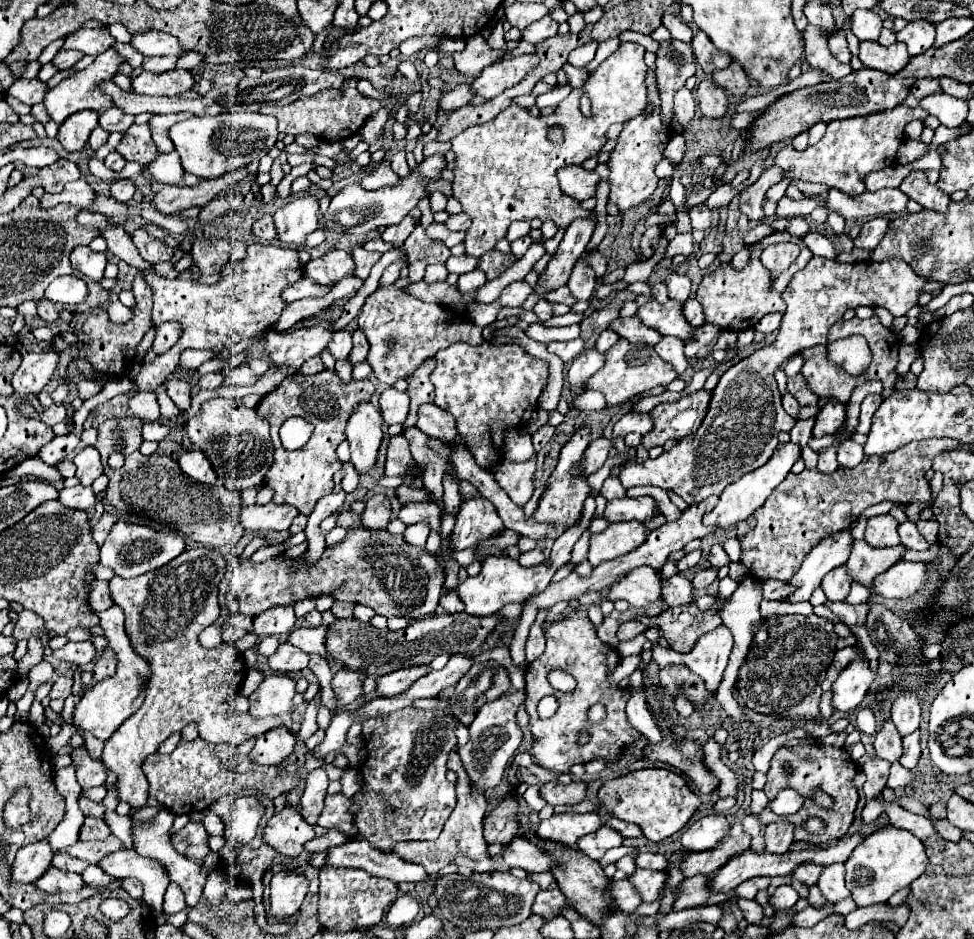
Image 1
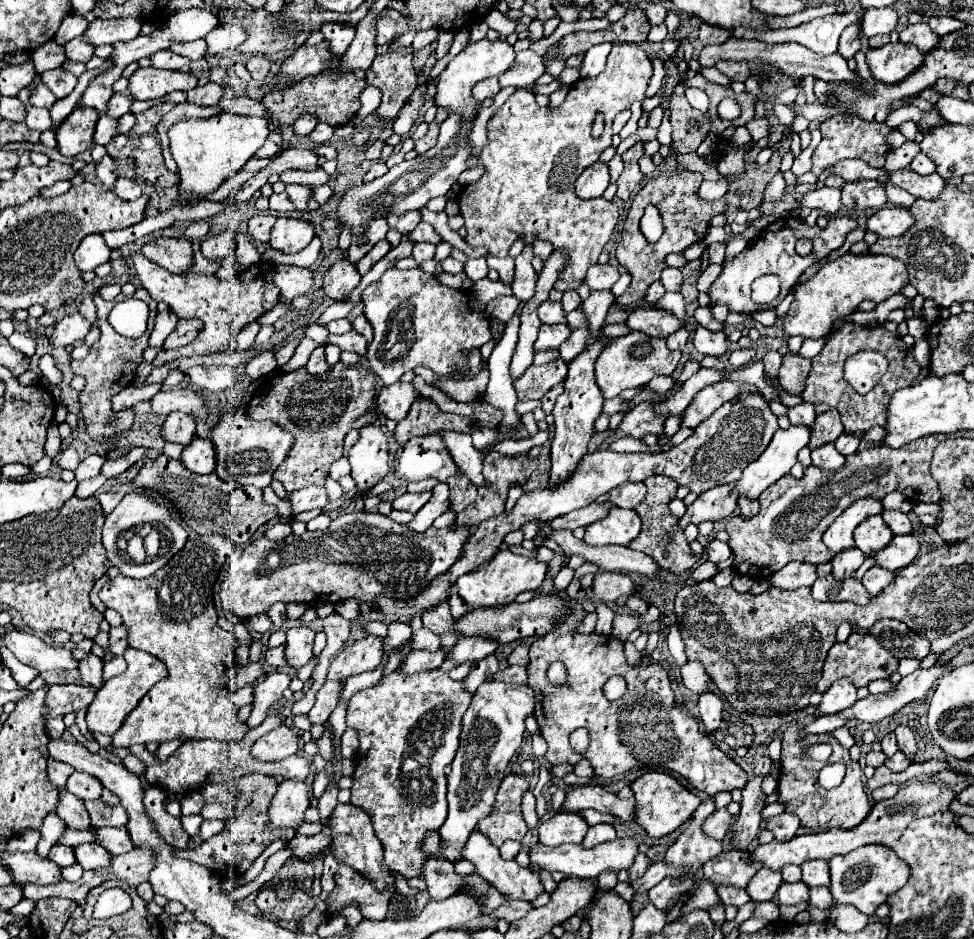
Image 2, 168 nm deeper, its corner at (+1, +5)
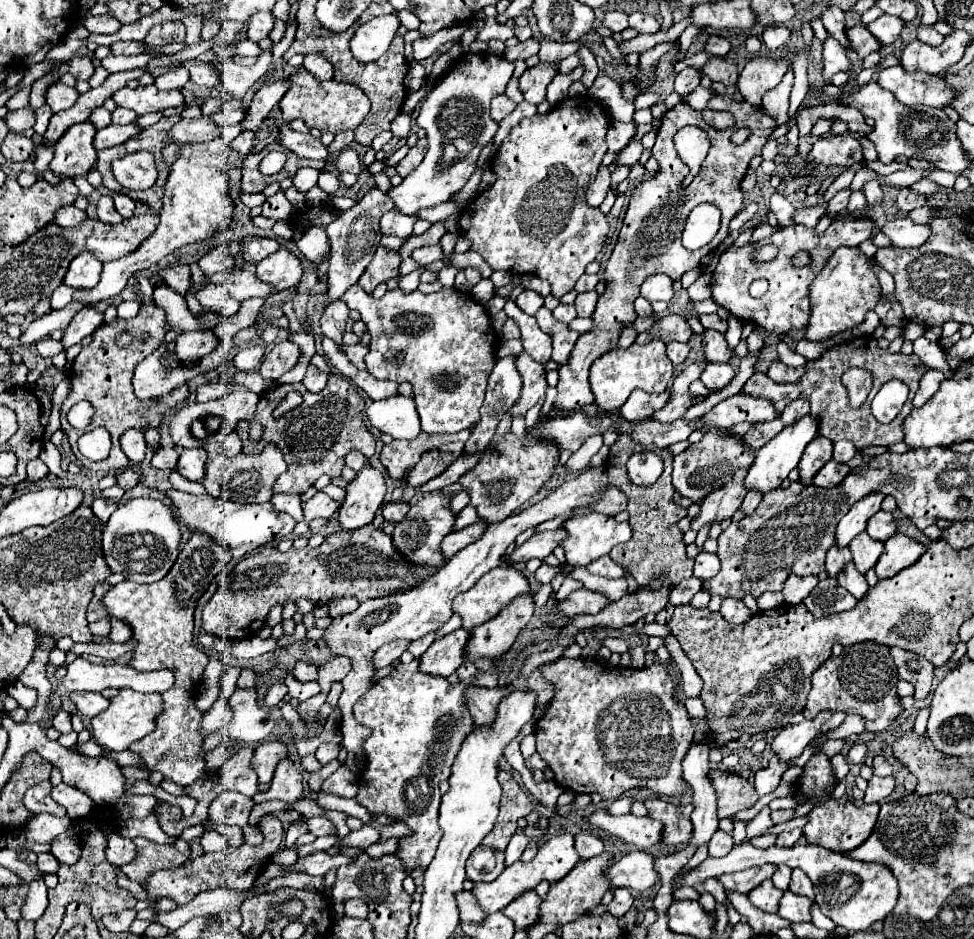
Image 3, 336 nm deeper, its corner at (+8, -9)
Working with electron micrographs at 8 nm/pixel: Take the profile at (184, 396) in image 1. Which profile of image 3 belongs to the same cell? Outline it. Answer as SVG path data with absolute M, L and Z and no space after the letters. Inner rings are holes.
M162 446L154 452L154 458L152 458L152 466L154 468L164 468L164 470L172 470L178 462L178 456L180 456L180 450L176 450L174 446Z

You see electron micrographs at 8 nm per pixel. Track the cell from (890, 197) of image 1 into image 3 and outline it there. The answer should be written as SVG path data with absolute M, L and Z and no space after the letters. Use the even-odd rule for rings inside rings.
M858 190L858 192L852 192L852 196L850 196L850 202L848 202L848 210L854 210L854 212L862 212L862 210L866 210L868 208L868 204L866 204L866 198L864 198L864 194Z

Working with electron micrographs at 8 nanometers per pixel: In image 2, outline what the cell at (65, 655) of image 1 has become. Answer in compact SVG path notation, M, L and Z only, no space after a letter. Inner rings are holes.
M89 654L85 660L81 660L79 664L79 676L83 680L85 686L91 686L91 688L101 688L103 686L103 662L95 656L95 654Z

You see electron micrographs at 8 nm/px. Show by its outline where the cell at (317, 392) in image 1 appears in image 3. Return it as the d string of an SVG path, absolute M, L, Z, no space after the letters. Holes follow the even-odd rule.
M330 374L328 384L322 392L312 394L308 392L302 382L296 384L278 384L274 390L264 392L260 396L260 402L256 406L256 414L252 420L242 420L236 428L236 434L240 436L242 444L252 440L250 438L250 426L260 424L264 428L260 442L274 442L282 452L284 460L288 464L288 470L278 478L274 484L274 494L286 492L286 494L304 494L322 474L328 476L340 476L340 470L344 468L344 456L350 450L360 450L366 458L374 454L374 436L364 424L364 398L362 392L344 376ZM288 392L298 392L304 402L290 412L286 412L280 418L274 418L274 410L280 406L280 402L286 398Z

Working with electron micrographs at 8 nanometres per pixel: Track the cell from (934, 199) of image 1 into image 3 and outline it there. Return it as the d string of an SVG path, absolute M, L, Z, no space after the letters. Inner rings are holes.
M902 188L902 190L898 192L896 206L898 206L902 212L910 212L910 210L914 210L914 208L922 208L924 204L926 204L926 196L914 192L912 188Z

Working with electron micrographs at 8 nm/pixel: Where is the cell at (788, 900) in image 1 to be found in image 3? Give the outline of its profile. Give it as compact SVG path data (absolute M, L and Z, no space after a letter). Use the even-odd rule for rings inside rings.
M786 890L780 900L778 916L786 918L790 922L810 922L810 906L812 906L812 902L808 898L802 898L802 896Z

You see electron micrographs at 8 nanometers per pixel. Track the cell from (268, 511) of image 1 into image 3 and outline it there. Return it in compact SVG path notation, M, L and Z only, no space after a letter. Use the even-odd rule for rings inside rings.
M316 492L312 498L308 498L304 504L302 504L302 510L304 510L304 520L310 522L314 518L332 518L338 510L340 502L332 500L330 496L326 496L324 492Z

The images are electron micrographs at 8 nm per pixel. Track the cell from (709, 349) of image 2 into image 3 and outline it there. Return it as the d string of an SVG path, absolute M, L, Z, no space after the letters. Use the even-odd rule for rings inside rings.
M706 362L706 368L700 376L700 380L708 390L720 390L732 378L734 378L734 370L728 364L720 364L720 362Z

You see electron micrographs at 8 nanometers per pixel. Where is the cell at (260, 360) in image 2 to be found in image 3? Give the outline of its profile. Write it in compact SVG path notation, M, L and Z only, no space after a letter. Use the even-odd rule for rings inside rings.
M284 340L280 344L276 344L262 360L260 366L260 376L268 378L268 380L278 380L284 372L288 372L296 362L298 362L300 350L294 342Z

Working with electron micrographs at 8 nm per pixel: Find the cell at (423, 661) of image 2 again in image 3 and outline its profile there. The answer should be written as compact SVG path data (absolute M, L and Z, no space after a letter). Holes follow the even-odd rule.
M456 630L430 644L430 648L418 658L418 670L432 676L450 676L462 664L462 646L466 644L468 630Z

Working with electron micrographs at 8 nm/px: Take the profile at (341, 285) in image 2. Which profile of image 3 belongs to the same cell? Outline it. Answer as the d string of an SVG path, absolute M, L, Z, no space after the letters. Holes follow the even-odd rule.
M334 300L330 302L320 318L320 326L322 326L322 334L332 338L338 346L342 346L342 332L348 320L348 306L344 300Z

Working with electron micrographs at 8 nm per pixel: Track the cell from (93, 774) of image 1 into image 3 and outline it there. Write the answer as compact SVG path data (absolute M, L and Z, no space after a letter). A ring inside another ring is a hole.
M58 784L56 788L52 788L52 798L60 806L64 806L68 810L68 816L74 820L84 818L94 810L94 800L68 784Z

